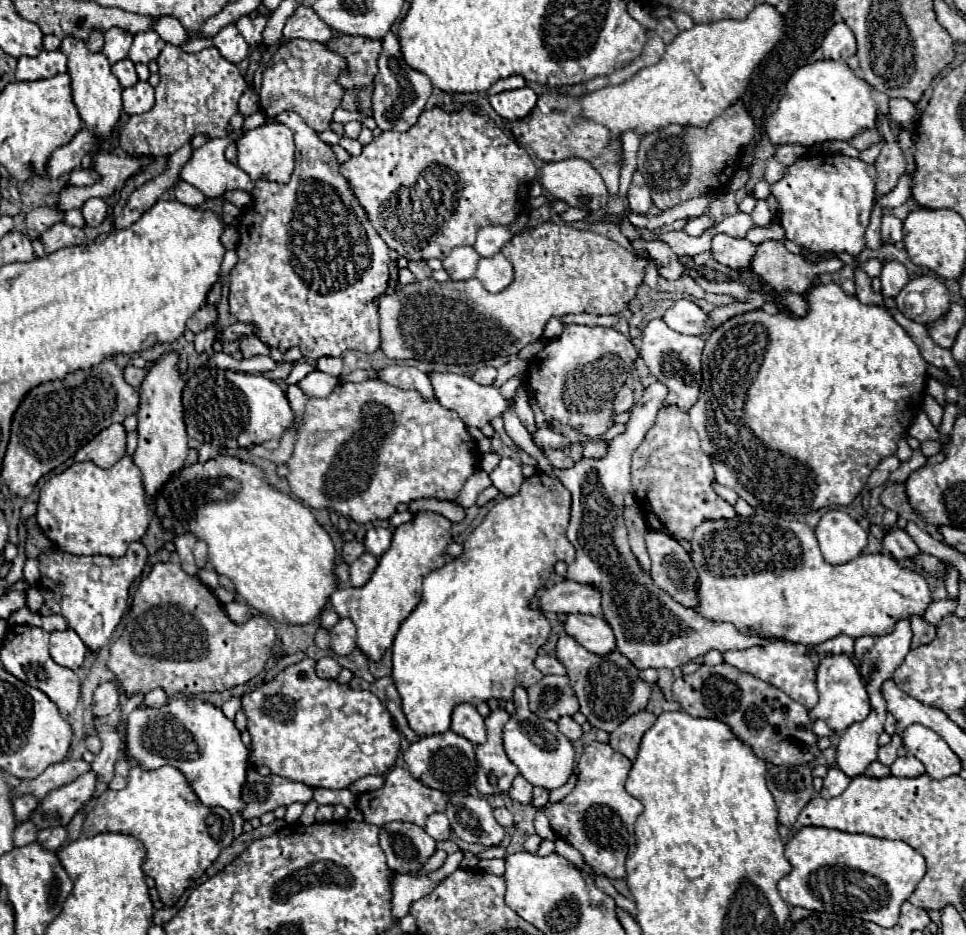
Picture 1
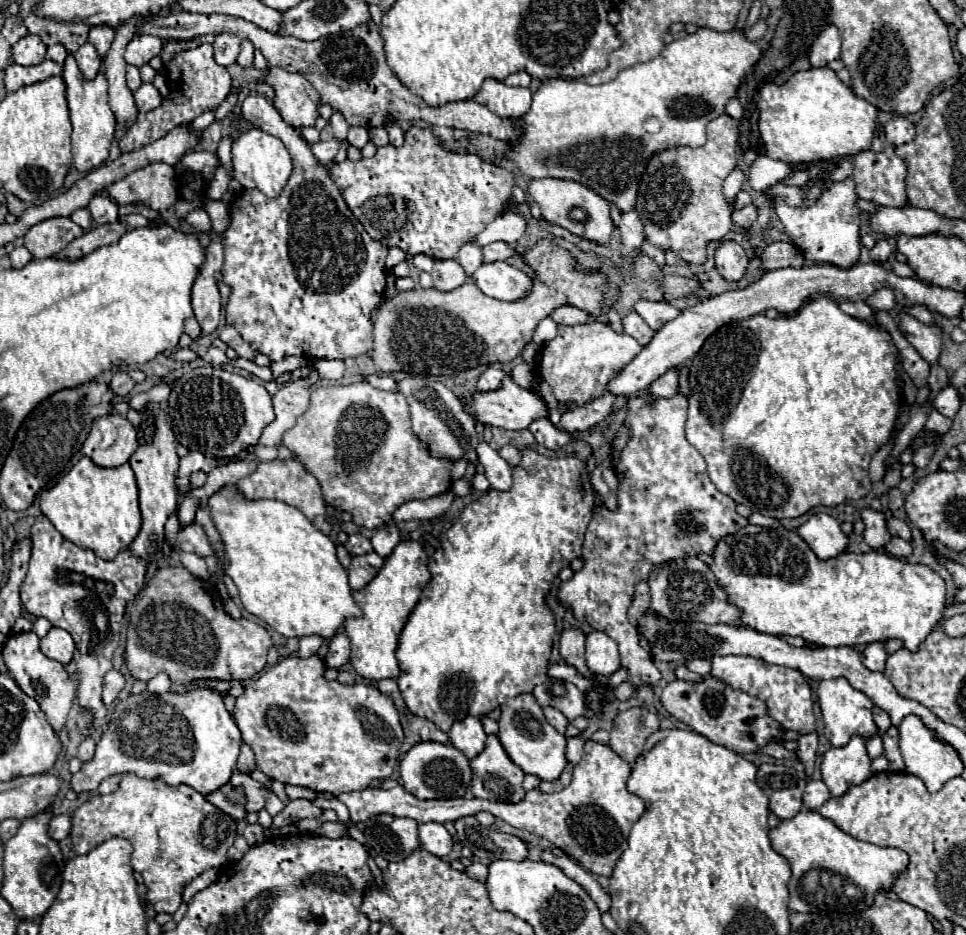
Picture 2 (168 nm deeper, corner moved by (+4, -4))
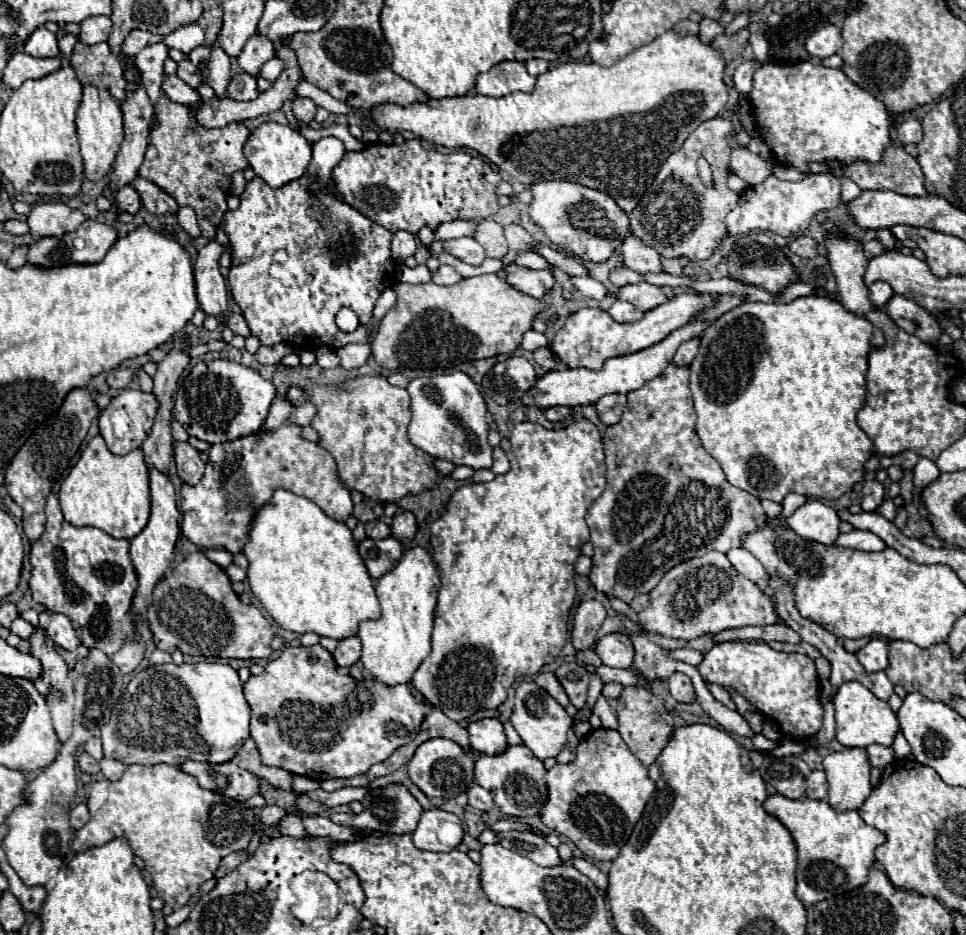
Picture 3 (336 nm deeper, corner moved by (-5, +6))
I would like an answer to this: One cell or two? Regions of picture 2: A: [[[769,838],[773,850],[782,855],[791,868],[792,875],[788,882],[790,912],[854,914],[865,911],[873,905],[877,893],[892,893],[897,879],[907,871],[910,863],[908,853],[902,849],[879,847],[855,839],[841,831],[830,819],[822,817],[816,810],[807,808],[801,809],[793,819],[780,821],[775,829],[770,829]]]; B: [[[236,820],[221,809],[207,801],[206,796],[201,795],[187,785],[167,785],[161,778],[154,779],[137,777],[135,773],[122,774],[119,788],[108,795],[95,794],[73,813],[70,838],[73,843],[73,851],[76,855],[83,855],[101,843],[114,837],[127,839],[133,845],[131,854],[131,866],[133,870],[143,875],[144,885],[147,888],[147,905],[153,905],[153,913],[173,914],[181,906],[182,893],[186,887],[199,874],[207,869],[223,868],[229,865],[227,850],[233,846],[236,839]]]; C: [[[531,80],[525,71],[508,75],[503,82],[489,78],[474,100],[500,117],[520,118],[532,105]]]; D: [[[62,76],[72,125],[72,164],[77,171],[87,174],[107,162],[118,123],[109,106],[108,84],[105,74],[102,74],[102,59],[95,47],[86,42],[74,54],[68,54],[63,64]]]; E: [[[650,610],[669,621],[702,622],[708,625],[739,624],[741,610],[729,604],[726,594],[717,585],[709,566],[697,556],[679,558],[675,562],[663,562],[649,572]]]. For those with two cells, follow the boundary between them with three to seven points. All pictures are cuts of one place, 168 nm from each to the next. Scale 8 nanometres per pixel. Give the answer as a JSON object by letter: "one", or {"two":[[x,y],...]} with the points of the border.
{"A":"one","B":"one","C":{"two":[[502,82],[511,86],[528,88]]},"D":{"two":[[74,54],[73,57],[76,65],[86,78],[93,78],[101,72]]},"E":"one"}

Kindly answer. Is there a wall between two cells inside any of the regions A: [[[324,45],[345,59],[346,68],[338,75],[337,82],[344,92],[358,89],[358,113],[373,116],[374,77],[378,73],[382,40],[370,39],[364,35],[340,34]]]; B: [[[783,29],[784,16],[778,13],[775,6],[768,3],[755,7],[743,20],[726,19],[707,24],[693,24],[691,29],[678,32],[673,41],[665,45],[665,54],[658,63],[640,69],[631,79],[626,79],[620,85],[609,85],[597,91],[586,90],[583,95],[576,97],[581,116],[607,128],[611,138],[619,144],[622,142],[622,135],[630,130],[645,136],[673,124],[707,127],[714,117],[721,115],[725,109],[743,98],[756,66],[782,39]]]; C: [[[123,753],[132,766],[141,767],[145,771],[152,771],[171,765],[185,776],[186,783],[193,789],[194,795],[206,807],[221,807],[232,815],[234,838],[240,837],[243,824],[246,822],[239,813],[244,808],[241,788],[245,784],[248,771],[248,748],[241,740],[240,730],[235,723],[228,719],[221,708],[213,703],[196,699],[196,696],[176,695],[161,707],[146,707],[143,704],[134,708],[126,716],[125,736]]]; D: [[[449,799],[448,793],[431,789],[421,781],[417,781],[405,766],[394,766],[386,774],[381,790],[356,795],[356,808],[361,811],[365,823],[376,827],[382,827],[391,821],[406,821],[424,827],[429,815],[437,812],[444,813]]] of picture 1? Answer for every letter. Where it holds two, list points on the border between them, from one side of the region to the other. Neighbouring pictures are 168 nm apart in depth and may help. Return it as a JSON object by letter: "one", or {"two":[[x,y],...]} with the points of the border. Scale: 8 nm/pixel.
{"A":"one","B":"one","C":"one","D":"one"}

